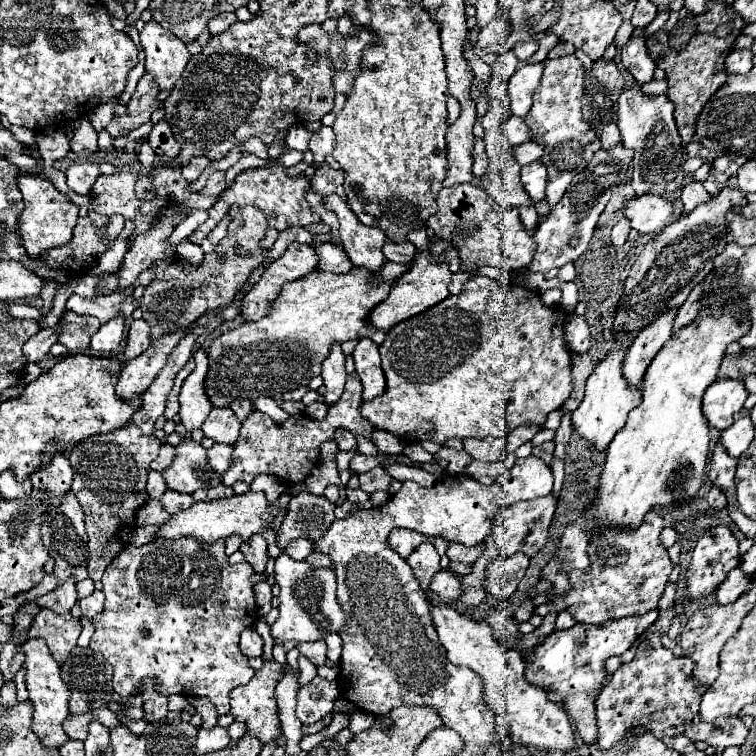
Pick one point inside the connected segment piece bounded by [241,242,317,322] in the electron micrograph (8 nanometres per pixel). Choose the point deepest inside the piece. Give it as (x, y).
(299, 259)

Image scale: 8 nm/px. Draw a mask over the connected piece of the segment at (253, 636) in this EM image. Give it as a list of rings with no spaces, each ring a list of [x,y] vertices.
[[[247,628],[243,634],[241,634],[241,642],[239,642],[239,648],[245,656],[261,656],[263,654],[263,640],[261,636],[257,634],[255,628]]]

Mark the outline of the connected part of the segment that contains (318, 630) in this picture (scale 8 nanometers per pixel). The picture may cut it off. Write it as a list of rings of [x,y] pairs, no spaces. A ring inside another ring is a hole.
[[[281,554],[275,562],[275,580],[281,586],[279,618],[271,626],[271,636],[275,640],[295,640],[301,644],[323,638],[329,632],[339,632],[345,626],[345,614],[335,596],[337,578],[333,568],[315,568],[305,560],[293,560]]]

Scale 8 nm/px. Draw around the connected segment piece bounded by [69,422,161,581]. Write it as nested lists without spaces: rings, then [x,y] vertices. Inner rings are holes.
[[[129,422],[127,426],[107,432],[107,434],[95,434],[83,442],[77,442],[77,446],[73,446],[69,460],[73,466],[73,484],[71,490],[75,492],[81,510],[85,512],[85,528],[87,528],[87,536],[89,536],[89,560],[87,570],[89,577],[93,581],[99,581],[102,578],[105,568],[113,561],[113,559],[129,546],[129,542],[133,540],[133,530],[135,530],[135,514],[137,510],[147,502],[147,490],[145,490],[145,482],[147,482],[147,472],[149,472],[149,464],[153,458],[157,458],[161,442],[155,436],[143,436],[139,426]]]

